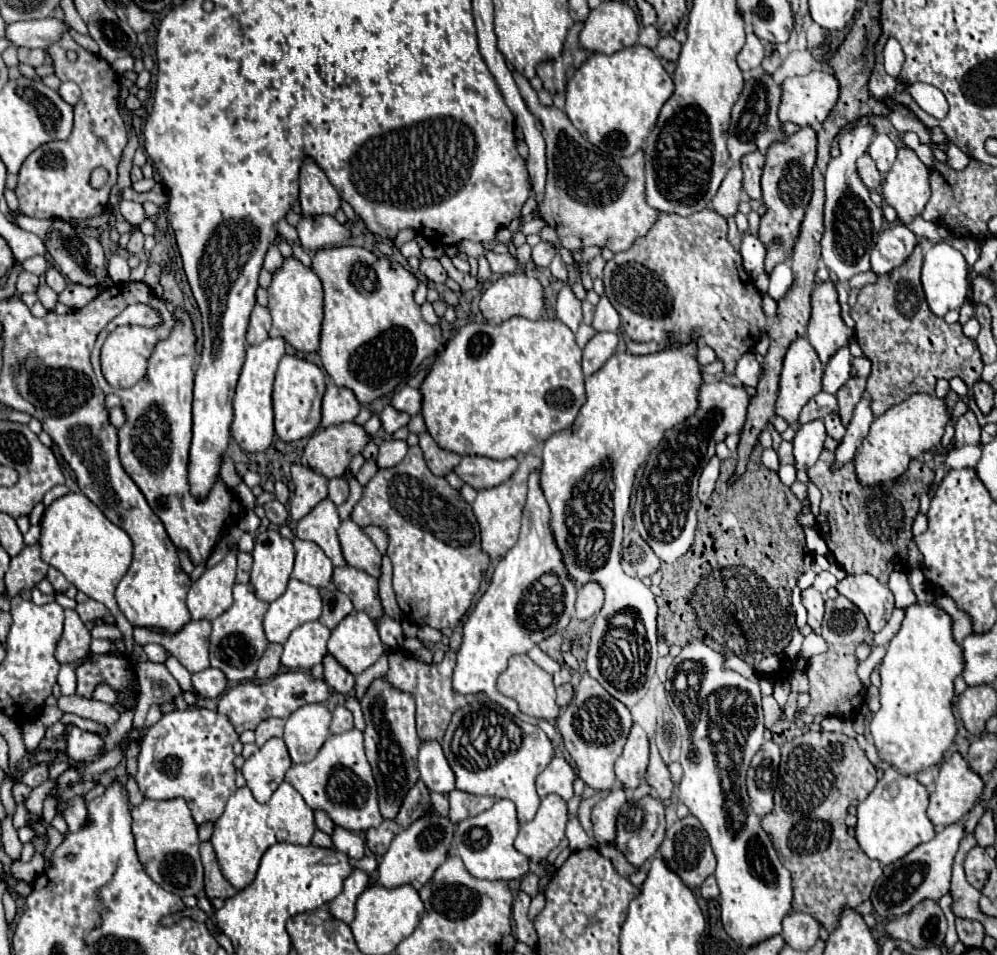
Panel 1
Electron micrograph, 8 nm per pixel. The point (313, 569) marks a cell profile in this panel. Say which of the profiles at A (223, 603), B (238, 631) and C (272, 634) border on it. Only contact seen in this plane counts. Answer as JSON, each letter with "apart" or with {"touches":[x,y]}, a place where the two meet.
{"A":"apart","B":"apart","C":{"touches":[306,583]}}

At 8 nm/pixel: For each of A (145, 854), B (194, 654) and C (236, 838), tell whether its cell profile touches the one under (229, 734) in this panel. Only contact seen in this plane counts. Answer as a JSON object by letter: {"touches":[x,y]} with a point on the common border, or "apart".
{"A":{"touches":[173,799]},"B":"apart","C":{"touches":[225,805]}}

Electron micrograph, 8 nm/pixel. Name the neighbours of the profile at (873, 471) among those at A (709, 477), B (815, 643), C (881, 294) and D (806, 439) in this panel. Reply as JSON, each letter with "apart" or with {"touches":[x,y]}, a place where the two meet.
{"A":"apart","B":"apart","C":{"touches":[904,398]},"D":"apart"}

